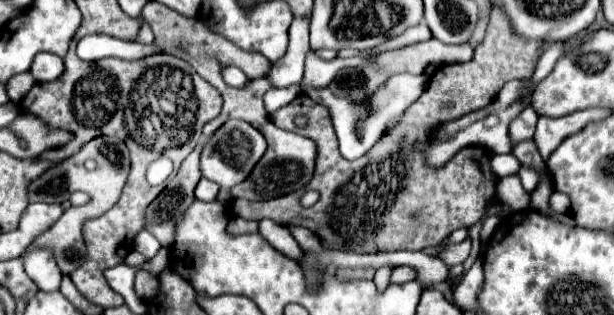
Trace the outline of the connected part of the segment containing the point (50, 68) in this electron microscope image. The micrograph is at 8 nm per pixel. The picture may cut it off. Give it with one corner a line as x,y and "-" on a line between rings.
49,52
37,54
31,64
31,74
35,80
53,80
59,72
63,72
63,60

